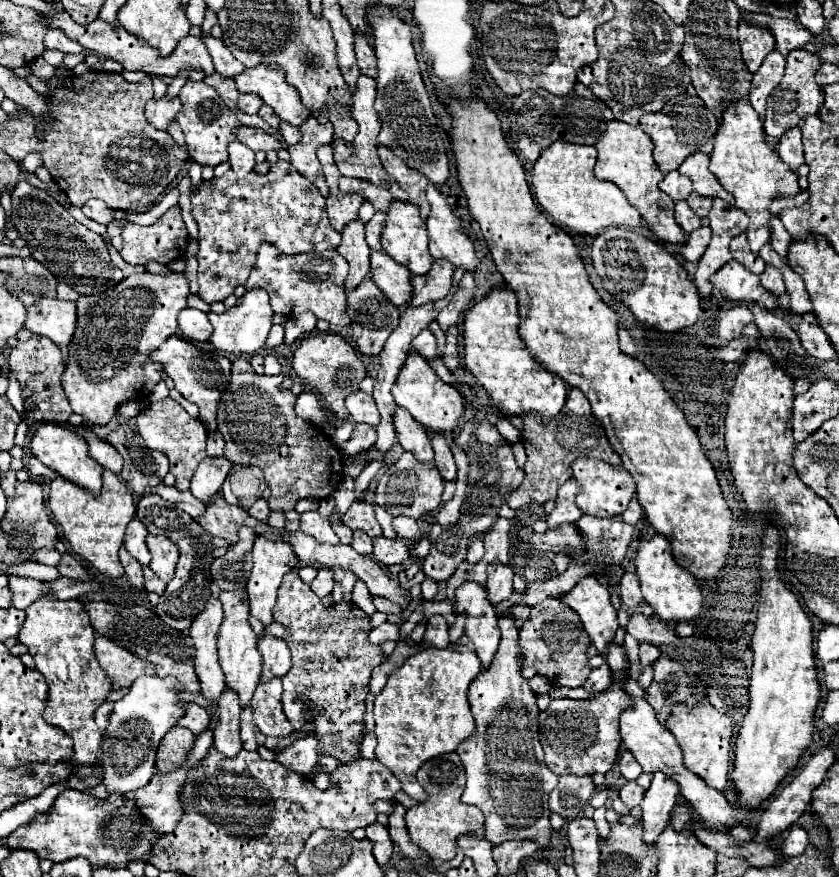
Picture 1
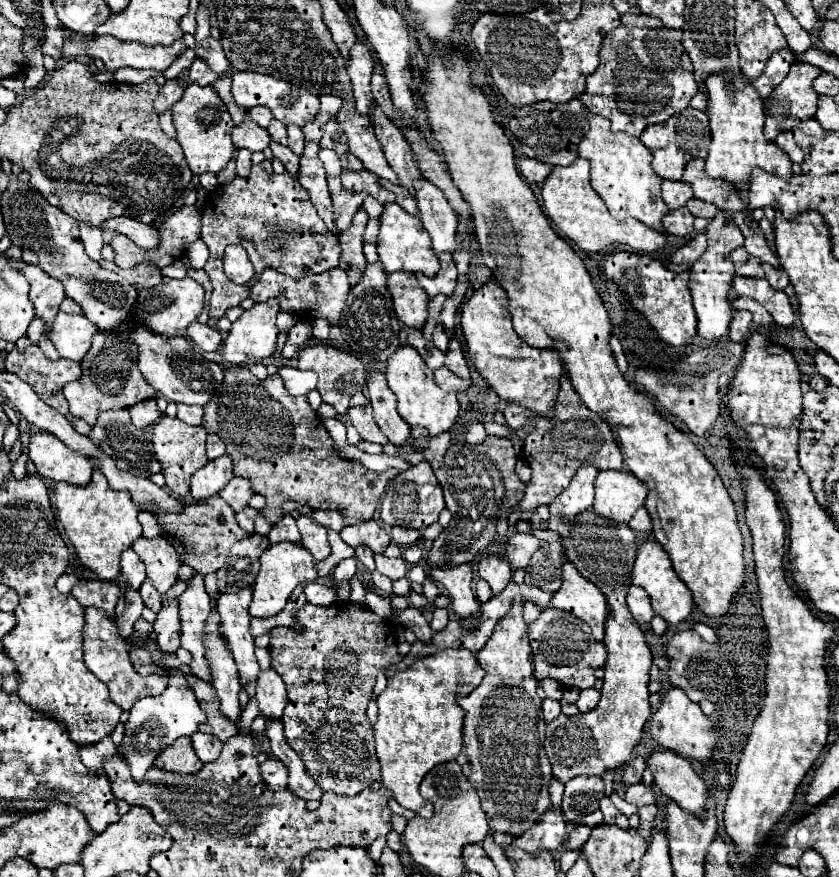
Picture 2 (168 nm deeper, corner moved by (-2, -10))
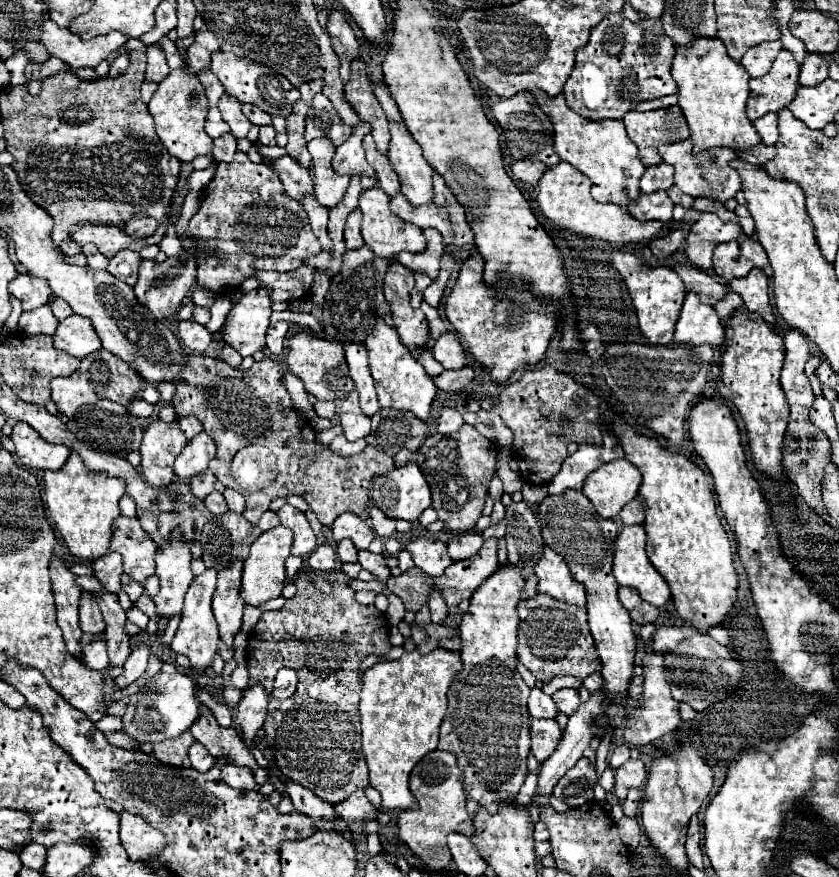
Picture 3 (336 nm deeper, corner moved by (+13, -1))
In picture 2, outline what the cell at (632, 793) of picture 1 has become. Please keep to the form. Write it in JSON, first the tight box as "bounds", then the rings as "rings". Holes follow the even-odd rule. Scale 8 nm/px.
{"bounds":[626,782,656,806],"rings":[[[638,782],[638,784],[632,784],[628,786],[626,790],[626,802],[634,804],[634,806],[648,806],[648,804],[654,804],[656,802],[656,792],[652,786],[644,786],[644,782]]]}

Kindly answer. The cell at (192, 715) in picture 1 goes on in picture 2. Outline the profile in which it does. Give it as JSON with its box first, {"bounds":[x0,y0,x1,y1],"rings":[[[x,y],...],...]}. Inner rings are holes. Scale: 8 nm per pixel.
{"bounds":[192,732,222,764],"rings":[[[196,732],[192,734],[192,742],[194,742],[194,750],[196,750],[196,756],[206,764],[206,762],[214,762],[220,752],[222,752],[222,742],[214,736],[208,736],[208,734],[202,734],[202,732]]]}

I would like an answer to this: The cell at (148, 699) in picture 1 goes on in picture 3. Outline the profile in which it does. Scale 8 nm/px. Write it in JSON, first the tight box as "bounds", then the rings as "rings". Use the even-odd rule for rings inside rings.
{"bounds":[123,663,199,743],"rings":[[[163,663],[161,671],[137,693],[131,695],[123,715],[123,733],[139,743],[153,743],[177,737],[179,733],[187,731],[189,725],[199,717],[199,699],[195,695],[197,681],[193,677],[183,675],[173,663]]]}

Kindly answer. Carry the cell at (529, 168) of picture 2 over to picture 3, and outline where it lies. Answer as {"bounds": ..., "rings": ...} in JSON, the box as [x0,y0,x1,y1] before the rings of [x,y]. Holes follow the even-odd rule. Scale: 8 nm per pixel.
{"bounds":[511,159,547,185],"rings":[[[523,159],[523,161],[515,161],[511,165],[511,171],[517,179],[521,179],[523,183],[529,185],[537,185],[537,181],[541,179],[541,173],[545,173],[547,165],[541,161],[531,161],[531,159]]]}

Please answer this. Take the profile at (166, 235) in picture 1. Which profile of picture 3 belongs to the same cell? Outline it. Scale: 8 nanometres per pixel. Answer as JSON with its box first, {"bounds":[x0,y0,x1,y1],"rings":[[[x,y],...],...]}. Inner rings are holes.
{"bounds":[71,225,167,257],"rings":[[[83,225],[81,229],[77,229],[75,233],[71,233],[71,237],[79,243],[79,245],[85,245],[85,243],[95,243],[97,249],[107,257],[115,257],[121,249],[133,249],[133,251],[141,251],[143,247],[149,247],[149,245],[155,245],[163,239],[167,231],[167,225],[161,225],[157,227],[155,235],[151,235],[149,239],[145,241],[133,241],[131,237],[127,237],[125,233],[121,233],[119,227],[115,225]]]}

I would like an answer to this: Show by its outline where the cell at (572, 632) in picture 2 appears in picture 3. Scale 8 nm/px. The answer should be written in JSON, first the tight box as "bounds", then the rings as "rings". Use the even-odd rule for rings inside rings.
{"bounds":[517,595,601,681],"rings":[[[535,595],[517,605],[519,611],[519,661],[539,679],[549,681],[557,675],[573,675],[583,681],[587,675],[601,669],[593,637],[587,627],[587,611],[577,607],[559,607],[561,603],[549,595]]]}

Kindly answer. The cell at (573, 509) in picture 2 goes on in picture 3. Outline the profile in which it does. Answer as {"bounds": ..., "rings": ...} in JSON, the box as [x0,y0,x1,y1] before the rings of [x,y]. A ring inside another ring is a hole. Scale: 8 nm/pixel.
{"bounds":[547,435,623,495],"rings":[[[605,435],[603,445],[579,445],[579,449],[563,461],[557,477],[547,485],[549,495],[561,495],[569,489],[581,491],[585,477],[593,469],[601,467],[605,461],[609,463],[619,457],[623,457],[623,449],[621,445],[617,445],[617,439],[613,435]]]}

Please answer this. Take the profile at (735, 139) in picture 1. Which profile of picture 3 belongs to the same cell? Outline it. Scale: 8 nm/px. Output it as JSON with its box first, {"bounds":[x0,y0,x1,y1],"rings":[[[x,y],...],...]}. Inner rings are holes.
{"bounds":[671,39,761,155],"rings":[[[719,39],[697,41],[693,49],[677,49],[671,75],[679,85],[679,107],[683,109],[691,129],[693,155],[713,147],[733,147],[743,151],[761,143],[759,133],[753,129],[753,123],[745,113],[745,101],[749,97],[749,75],[741,63],[727,55],[727,49]]]}

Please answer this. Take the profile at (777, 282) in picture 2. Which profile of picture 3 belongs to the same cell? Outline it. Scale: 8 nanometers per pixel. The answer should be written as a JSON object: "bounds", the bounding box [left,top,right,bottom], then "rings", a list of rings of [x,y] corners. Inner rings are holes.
{"bounds":[741,241,769,269],"rings":[[[747,241],[747,243],[741,243],[741,255],[749,261],[755,263],[755,267],[763,269],[765,265],[769,265],[769,259],[767,259],[767,253],[765,249],[757,243],[757,241]]]}

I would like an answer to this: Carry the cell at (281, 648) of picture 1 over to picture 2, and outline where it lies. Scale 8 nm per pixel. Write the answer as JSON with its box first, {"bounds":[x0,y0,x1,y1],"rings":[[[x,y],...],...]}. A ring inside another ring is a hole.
{"bounds":[256,668,286,722],"rings":[[[268,668],[258,674],[256,700],[260,708],[260,716],[270,722],[272,718],[282,718],[282,710],[286,706],[286,684],[276,674],[276,670]]]}

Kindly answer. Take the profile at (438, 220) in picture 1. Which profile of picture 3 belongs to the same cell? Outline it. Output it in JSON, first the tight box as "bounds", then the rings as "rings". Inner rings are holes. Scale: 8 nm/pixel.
{"bounds":[389,123,433,207],"rings":[[[397,123],[391,125],[391,145],[389,161],[399,175],[401,193],[407,197],[411,207],[421,207],[423,203],[433,203],[433,167],[425,161],[417,141]]]}

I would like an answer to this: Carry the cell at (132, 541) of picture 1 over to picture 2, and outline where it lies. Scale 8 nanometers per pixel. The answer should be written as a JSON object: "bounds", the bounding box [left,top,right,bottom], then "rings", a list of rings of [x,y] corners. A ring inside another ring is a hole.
{"bounds":[120,548,146,590],"rings":[[[128,548],[128,550],[122,552],[120,578],[122,578],[122,582],[124,582],[128,588],[132,588],[132,590],[138,590],[140,584],[144,582],[144,578],[146,578],[144,564],[140,562],[140,558],[136,556],[136,552],[134,552],[132,548]]]}

